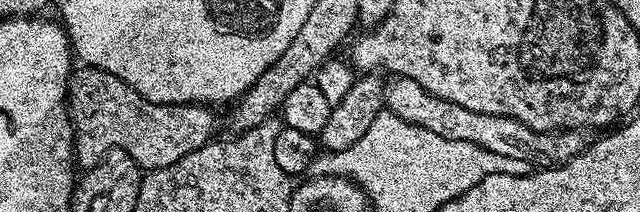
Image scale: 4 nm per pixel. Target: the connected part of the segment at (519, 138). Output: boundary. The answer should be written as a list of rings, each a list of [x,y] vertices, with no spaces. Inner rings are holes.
[[[397,78],[389,86],[386,107],[393,111],[395,115],[403,116],[424,129],[429,131],[435,131],[439,135],[447,136],[449,139],[460,139],[466,143],[475,143],[481,149],[488,151],[490,154],[515,157],[521,160],[540,160],[541,164],[558,166],[562,163],[567,163],[572,158],[579,156],[580,153],[586,151],[588,146],[588,139],[582,135],[584,134],[581,130],[577,128],[567,128],[559,129],[557,131],[538,131],[536,133],[531,133],[531,131],[526,131],[526,128],[517,125],[517,121],[511,121],[506,116],[490,115],[490,114],[480,114],[476,113],[472,109],[464,109],[460,105],[455,103],[449,103],[444,101],[440,97],[436,97],[432,93],[428,93],[426,88],[422,86],[421,83],[415,81],[415,79],[403,79]]]

